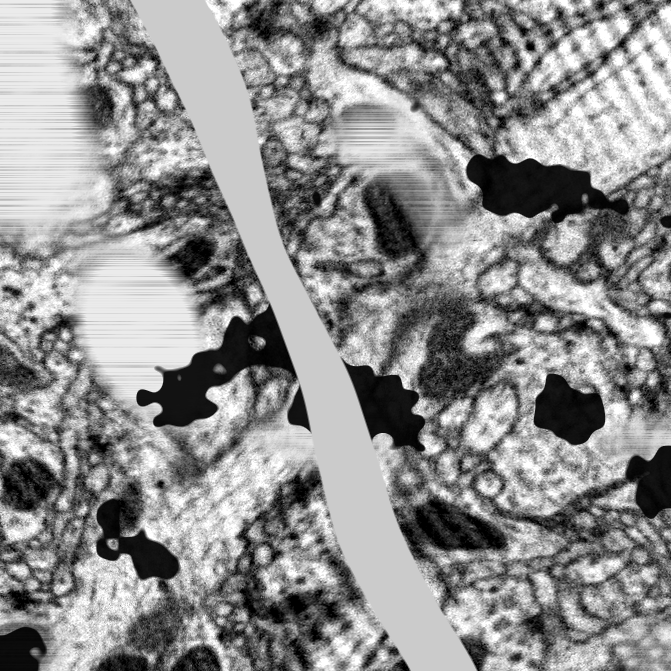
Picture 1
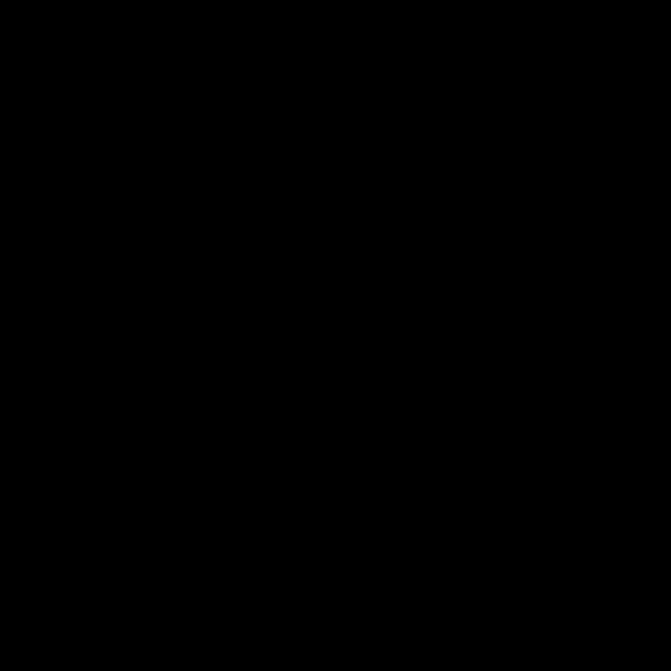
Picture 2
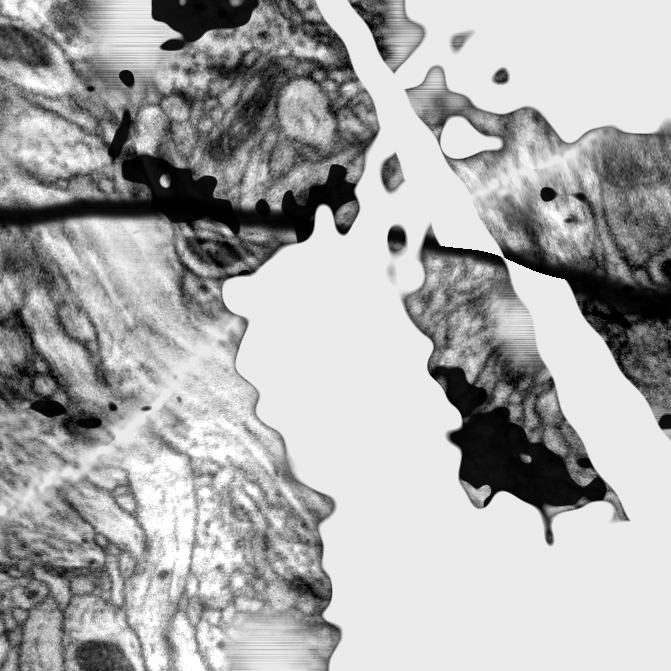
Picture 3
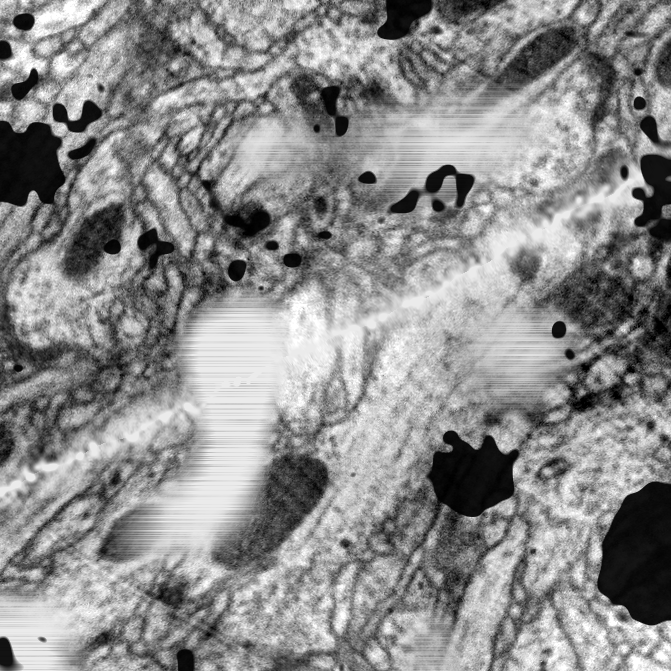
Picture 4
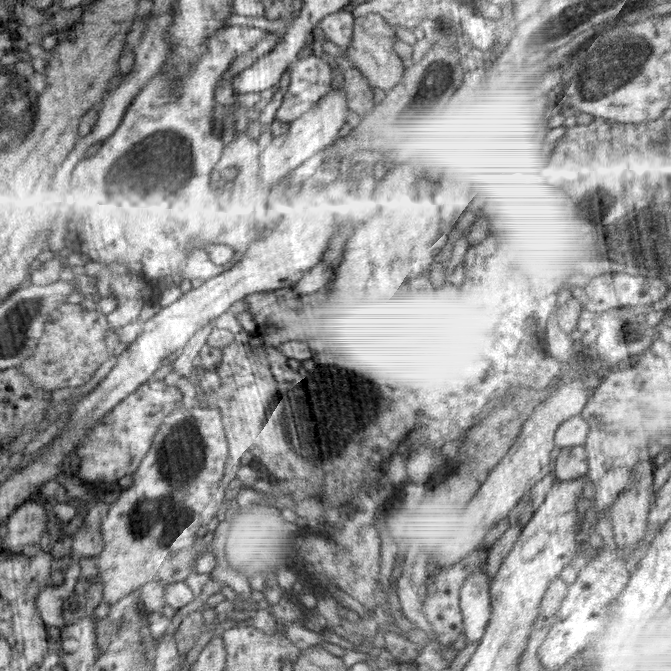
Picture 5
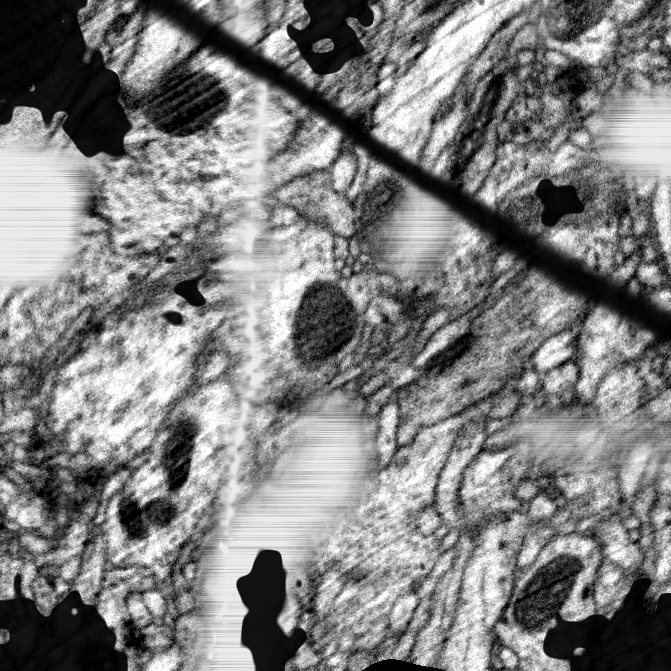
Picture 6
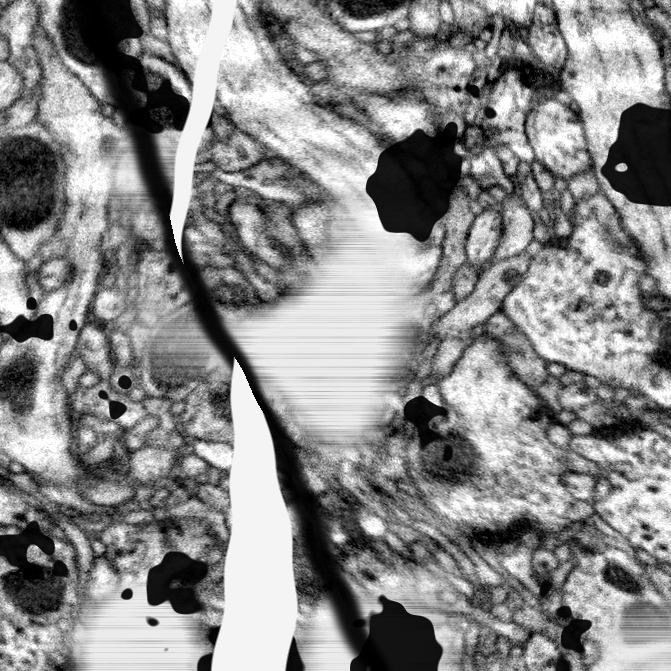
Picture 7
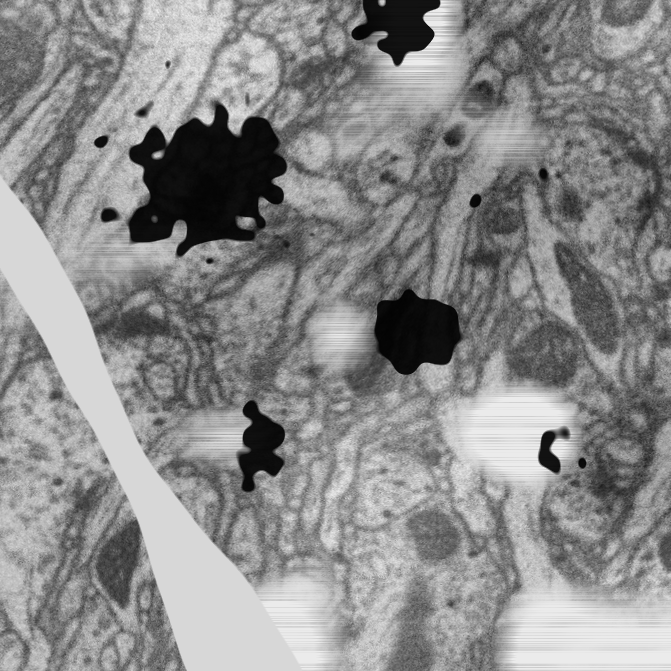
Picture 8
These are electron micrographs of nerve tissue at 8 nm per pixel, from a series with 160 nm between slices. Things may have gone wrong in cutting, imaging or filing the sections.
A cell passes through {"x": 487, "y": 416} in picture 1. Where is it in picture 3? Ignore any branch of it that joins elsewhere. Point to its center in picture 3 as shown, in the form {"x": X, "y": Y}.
{"x": 97, "y": 506}

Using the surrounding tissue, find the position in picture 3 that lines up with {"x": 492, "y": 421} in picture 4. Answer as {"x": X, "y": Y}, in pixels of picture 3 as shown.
{"x": 119, "y": 390}

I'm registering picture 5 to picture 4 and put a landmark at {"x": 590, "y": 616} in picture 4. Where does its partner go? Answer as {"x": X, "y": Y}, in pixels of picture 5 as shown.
{"x": 655, "y": 568}

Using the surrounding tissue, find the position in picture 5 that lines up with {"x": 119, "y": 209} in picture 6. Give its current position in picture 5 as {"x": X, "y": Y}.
{"x": 110, "y": 287}

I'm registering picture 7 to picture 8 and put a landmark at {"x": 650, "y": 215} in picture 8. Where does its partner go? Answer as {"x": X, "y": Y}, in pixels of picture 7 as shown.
{"x": 134, "y": 244}

